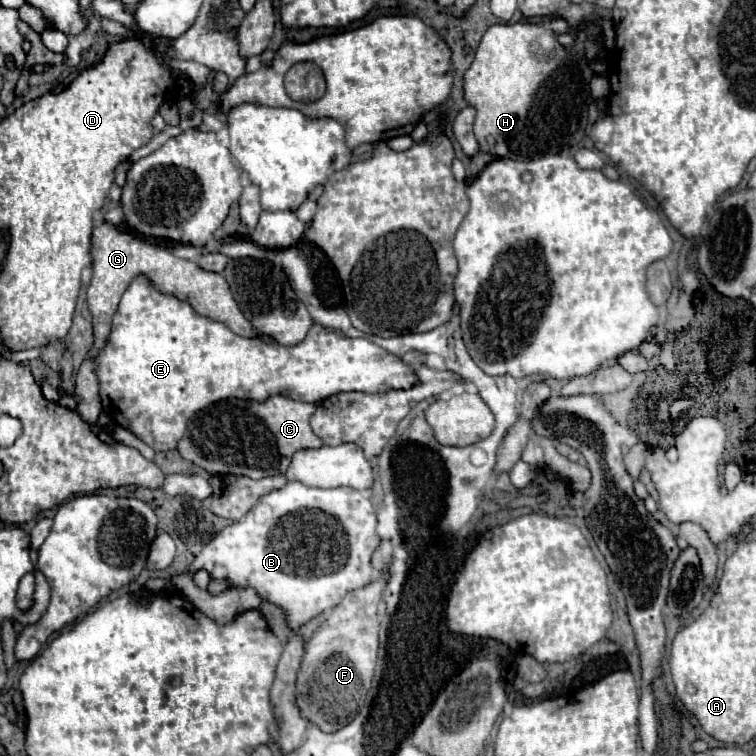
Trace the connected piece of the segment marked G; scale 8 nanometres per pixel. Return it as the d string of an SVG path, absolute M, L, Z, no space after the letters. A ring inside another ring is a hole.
M100 224L98 228L94 228L90 254L92 254L94 276L88 286L88 308L92 312L94 344L78 370L76 390L74 390L76 398L78 398L76 410L82 416L82 420L86 420L86 422L90 422L90 406L100 406L98 376L96 376L98 352L106 346L106 340L110 336L110 320L118 308L122 292L126 292L126 288L130 286L130 280L134 280L134 276L140 276L140 274L150 276L150 282L154 284L154 288L158 288L158 292L174 294L174 296L178 296L178 300L186 300L200 316L206 316L210 320L218 320L218 322L226 324L234 334L258 336L258 332L252 328L252 324L242 316L224 276L216 274L216 272L206 272L200 266L196 266L194 262L174 256L168 246L156 246L142 238L136 238L130 232L120 232L116 226Z

